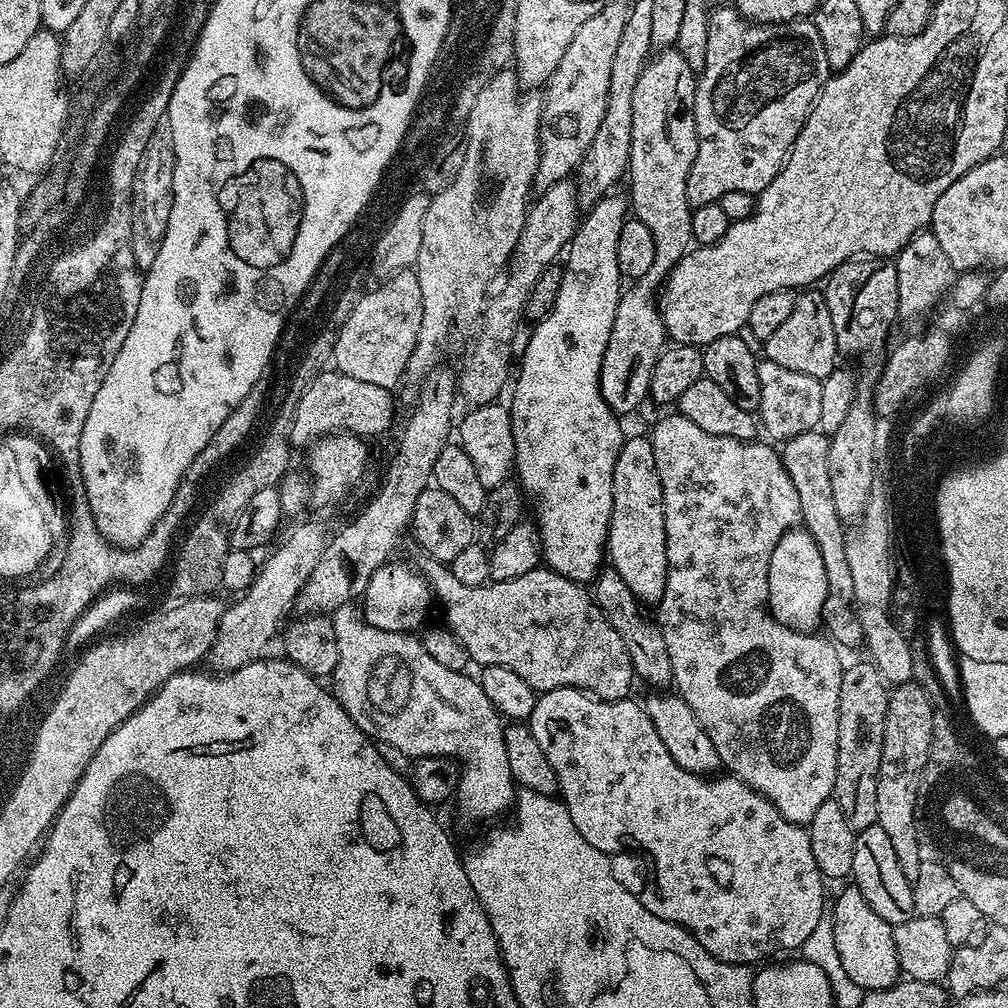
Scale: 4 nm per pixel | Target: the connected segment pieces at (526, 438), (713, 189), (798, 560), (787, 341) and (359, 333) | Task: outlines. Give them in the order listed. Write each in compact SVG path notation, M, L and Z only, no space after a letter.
M609 194L587 209L588 214L577 223L576 232L566 249L568 261L562 264L562 290L550 314L532 328L532 337L524 355L519 357L520 377L511 389L510 411L516 462L514 476L525 497L536 499L534 527L540 538L542 560L552 571L577 582L595 581L606 560L608 523L614 494L614 462L626 439L620 429L621 417L612 411L600 393L600 367L610 330L614 326L614 310L618 310L622 277L618 266L618 234L630 212L623 195Z
M735 7L720 8L711 13L708 18L708 33L706 34L706 66L698 74L696 81L696 97L694 98L694 118L698 134L698 154L690 166L690 178L686 178L686 198L693 208L715 204L722 194L730 194L730 190L758 194L780 173L788 151L794 146L822 86L828 80L830 69L826 62L826 49L822 46L822 38L818 34L815 23L811 19L788 20L785 24L762 24L745 20L744 15L737 12Z
M797 526L774 546L774 554L770 554L770 570L768 571L768 611L776 619L776 623L786 626L795 632L815 633L821 627L820 611L826 602L826 566L822 563L822 553L818 550L818 542L803 527Z
M801 291L792 301L790 318L786 318L786 322L782 322L782 326L778 326L778 330L774 330L774 334L770 334L770 338L763 341L762 348L763 359L778 362L778 366L786 366L786 370L795 370L797 374L810 374L810 378L825 380L838 366L838 342L834 338L834 322L830 322L830 306L826 306L823 291Z
M405 270L387 277L373 292L365 291L346 318L337 334L337 344L333 347L332 360L335 371L346 374L350 378L358 378L358 382L370 382L373 386L395 389L400 379L405 379L410 362L410 354L414 354L414 346L418 342L418 330L422 326L422 290L418 290L418 278L415 271Z

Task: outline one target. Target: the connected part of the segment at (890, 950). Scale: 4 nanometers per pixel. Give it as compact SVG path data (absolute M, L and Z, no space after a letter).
M849 886L844 893L836 900L836 905L831 905L830 919L834 932L834 943L838 950L838 957L841 959L842 967L857 987L863 989L865 993L886 990L891 984L897 983L901 979L900 963L898 962L898 950L894 950L893 925L888 924L874 910L870 910L870 902L860 893L859 888Z

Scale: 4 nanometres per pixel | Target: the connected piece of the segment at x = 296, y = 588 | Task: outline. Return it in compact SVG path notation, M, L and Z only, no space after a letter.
M308 520L305 524L300 524L288 537L284 540L284 545L269 558L268 561L259 565L256 579L246 589L246 591L233 604L229 603L225 607L222 618L218 622L218 630L216 637L212 643L212 649L208 653L207 663L212 663L211 667L217 673L233 672L242 666L246 666L250 662L261 659L265 655L264 652L268 648L268 643L272 639L277 639L278 633L281 631L282 625L285 623L284 615L289 611L293 611L298 594L302 590L302 586L310 578L310 570L314 570L314 566L318 566L318 558L322 558L322 550L326 543L326 532L324 536L324 528L316 520Z

